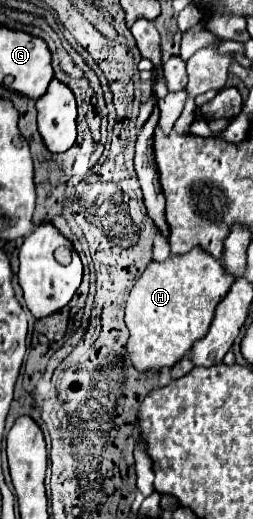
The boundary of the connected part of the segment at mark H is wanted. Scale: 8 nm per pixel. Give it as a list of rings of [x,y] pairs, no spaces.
[[[192,249],[186,257],[170,255],[162,263],[152,261],[126,301],[124,323],[130,331],[126,359],[142,373],[160,371],[164,367],[172,369],[192,345],[208,333],[216,307],[230,285],[232,277],[226,275],[220,261],[204,253],[204,249]]]

